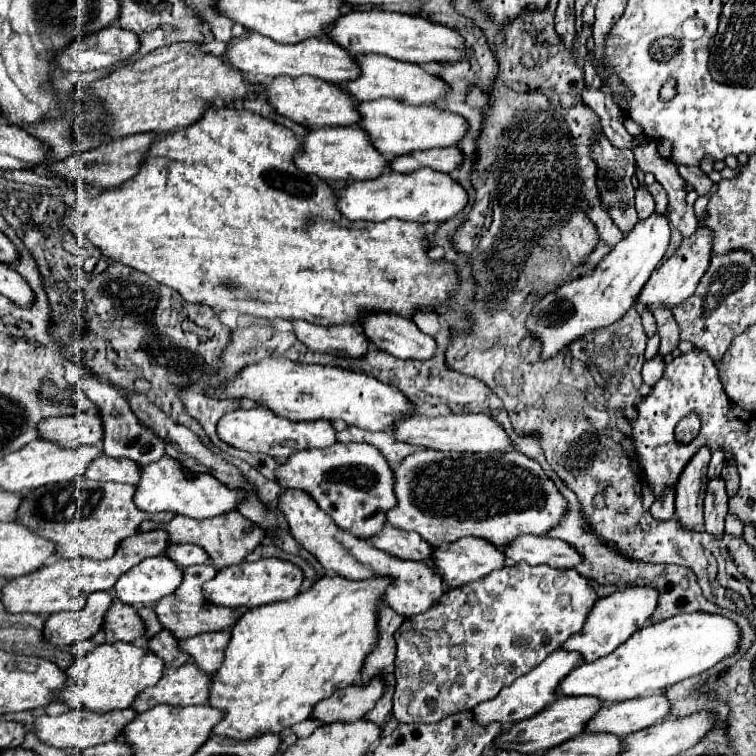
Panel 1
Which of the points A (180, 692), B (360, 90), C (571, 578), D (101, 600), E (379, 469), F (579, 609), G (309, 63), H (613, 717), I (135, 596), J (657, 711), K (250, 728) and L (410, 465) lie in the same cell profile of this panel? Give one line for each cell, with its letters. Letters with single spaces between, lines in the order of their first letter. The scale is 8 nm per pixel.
A
B
C F
D
E
G
H J
I
K
L

